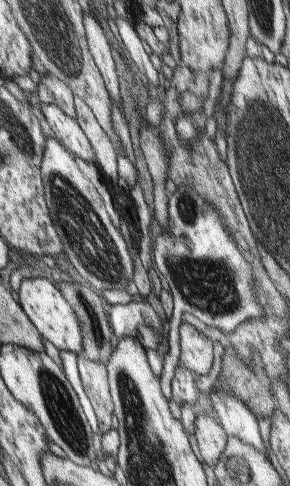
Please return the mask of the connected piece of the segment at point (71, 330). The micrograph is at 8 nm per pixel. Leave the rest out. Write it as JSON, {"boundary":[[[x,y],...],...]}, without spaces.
{"boundary":[[[29,275],[20,282],[18,290],[18,304],[22,307],[24,314],[36,327],[36,332],[44,340],[48,340],[57,350],[68,350],[74,354],[81,354],[82,351],[82,334],[80,334],[80,323],[68,302],[62,298],[56,284],[43,278],[34,278]]]}

